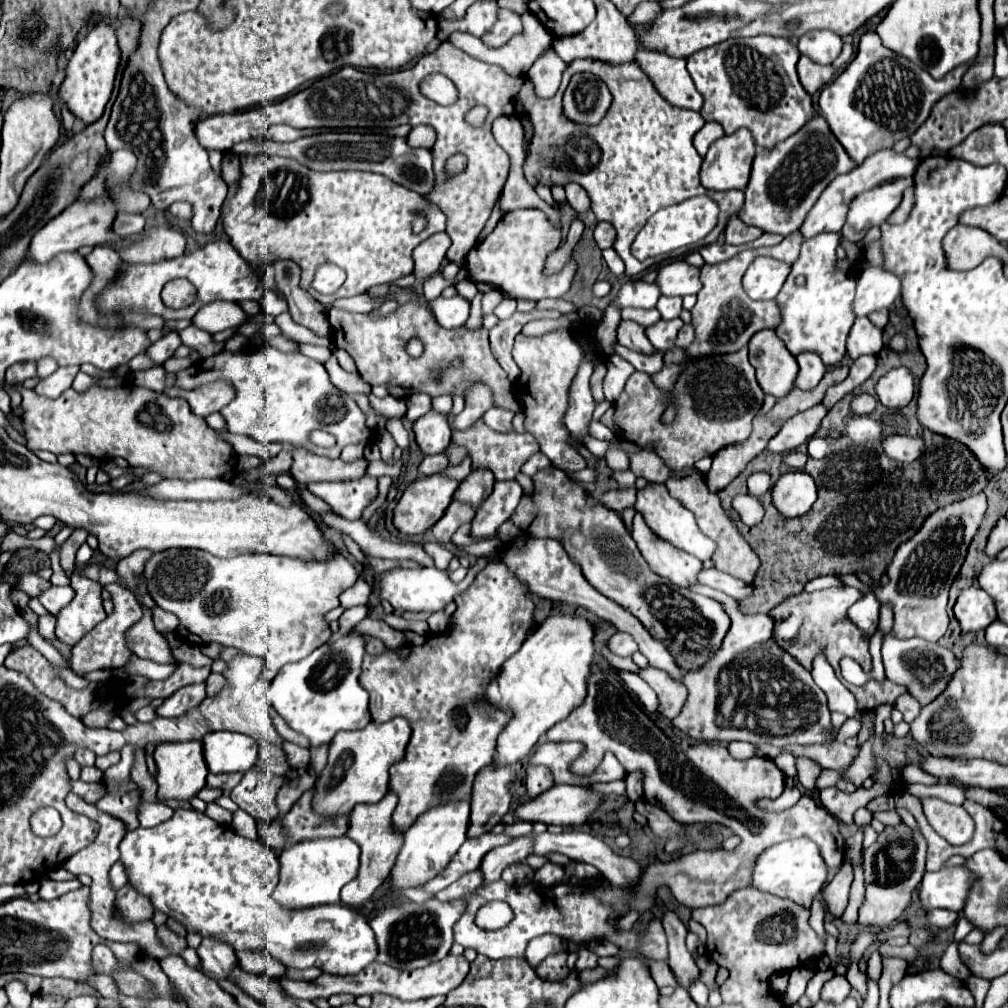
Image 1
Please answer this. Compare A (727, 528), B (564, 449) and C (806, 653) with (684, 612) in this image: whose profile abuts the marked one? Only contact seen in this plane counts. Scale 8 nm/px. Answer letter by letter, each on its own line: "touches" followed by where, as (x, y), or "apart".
A: apart
B: touches (559, 468)
C: apart

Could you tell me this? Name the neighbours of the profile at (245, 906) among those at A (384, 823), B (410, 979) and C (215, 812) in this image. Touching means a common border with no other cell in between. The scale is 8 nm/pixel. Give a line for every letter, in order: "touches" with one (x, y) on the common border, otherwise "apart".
A: touches (350, 906)
B: touches (346, 974)
C: touches (214, 820)

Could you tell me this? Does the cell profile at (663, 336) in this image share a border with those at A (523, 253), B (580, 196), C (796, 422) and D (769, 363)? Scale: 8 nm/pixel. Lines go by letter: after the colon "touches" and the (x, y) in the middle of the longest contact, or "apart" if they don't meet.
A: apart
B: apart
C: apart
D: apart

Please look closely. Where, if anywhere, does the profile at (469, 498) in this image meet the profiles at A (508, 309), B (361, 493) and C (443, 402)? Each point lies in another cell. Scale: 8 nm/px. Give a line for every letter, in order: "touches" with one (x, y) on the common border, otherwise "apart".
A: apart
B: apart
C: apart

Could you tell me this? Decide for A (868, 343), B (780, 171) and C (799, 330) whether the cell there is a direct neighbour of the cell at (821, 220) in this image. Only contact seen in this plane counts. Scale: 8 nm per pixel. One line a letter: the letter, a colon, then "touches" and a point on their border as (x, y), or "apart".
A: apart
B: touches (823, 191)
C: touches (820, 233)

